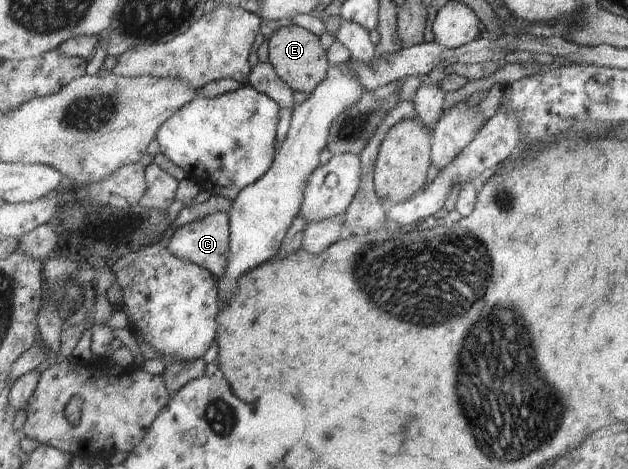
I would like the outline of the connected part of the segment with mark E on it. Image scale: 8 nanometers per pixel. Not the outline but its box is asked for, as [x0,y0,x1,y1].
[268,24,330,95]

